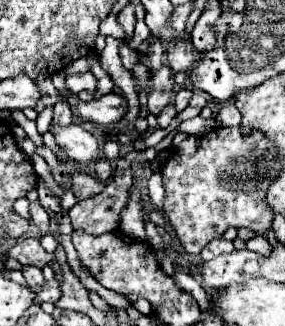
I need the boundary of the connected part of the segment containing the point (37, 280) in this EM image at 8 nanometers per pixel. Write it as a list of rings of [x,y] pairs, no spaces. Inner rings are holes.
[[[23,267],[23,277],[27,279],[29,287],[45,285],[45,277],[43,277],[43,271],[39,267]]]

